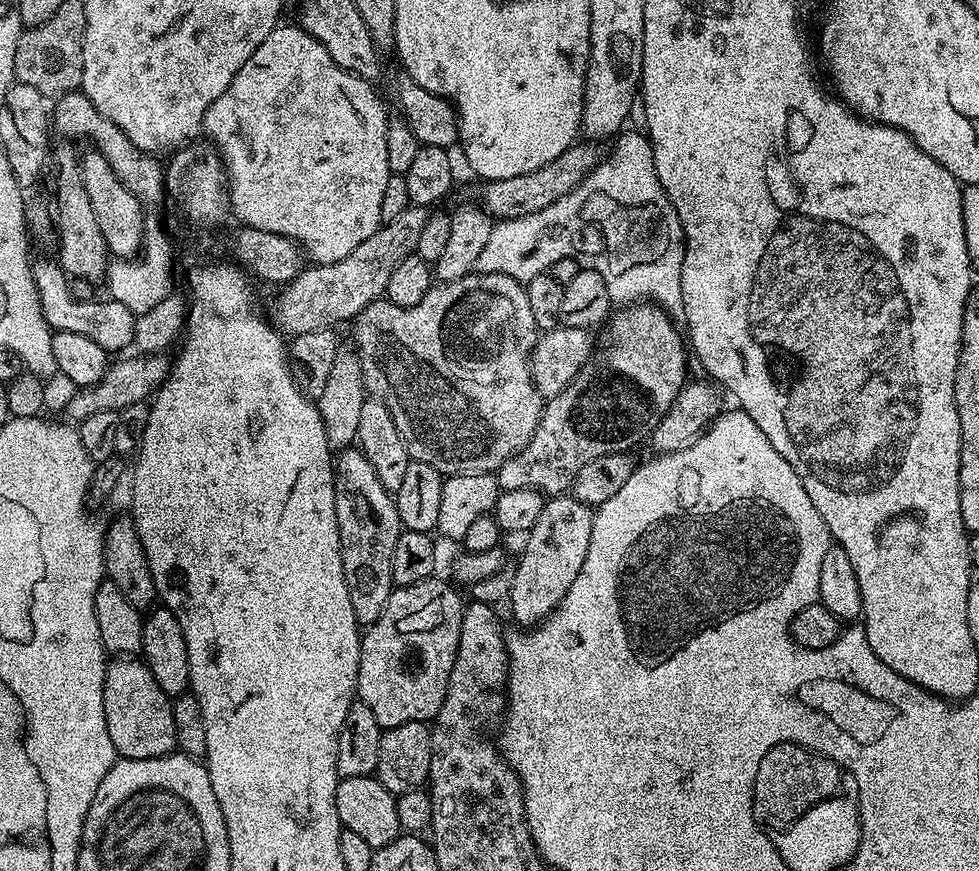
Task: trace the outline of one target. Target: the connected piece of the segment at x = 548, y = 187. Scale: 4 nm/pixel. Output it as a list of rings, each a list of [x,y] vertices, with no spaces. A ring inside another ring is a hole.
[[[583,142],[573,144],[568,151],[554,158],[554,162],[546,162],[546,166],[538,166],[538,170],[530,170],[530,174],[518,174],[518,178],[487,181],[480,192],[479,207],[489,217],[502,221],[534,214],[535,211],[543,210],[546,206],[568,196],[592,173],[598,163],[597,145],[592,142],[584,143],[588,144]]]

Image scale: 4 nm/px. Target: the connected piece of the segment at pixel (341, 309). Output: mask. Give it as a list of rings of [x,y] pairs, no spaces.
[[[410,206],[398,218],[387,221],[366,242],[360,243],[346,258],[342,258],[333,264],[316,264],[306,266],[289,284],[283,285],[279,289],[280,297],[272,304],[272,312],[276,315],[274,324],[281,333],[289,337],[298,334],[310,334],[310,330],[322,330],[323,328],[335,329],[336,324],[344,324],[353,321],[359,312],[366,306],[373,304],[375,300],[381,299],[387,293],[390,274],[398,270],[398,266],[403,260],[415,253],[418,246],[418,238],[422,238],[422,230],[426,226],[430,212],[424,206]]]

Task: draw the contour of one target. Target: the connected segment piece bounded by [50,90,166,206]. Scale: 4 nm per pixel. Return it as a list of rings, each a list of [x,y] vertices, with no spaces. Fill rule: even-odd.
[[[77,90],[67,92],[55,101],[54,107],[50,112],[50,120],[56,128],[61,132],[61,137],[76,140],[93,140],[95,151],[100,152],[106,162],[110,162],[110,166],[114,166],[114,174],[118,174],[118,178],[122,182],[122,186],[126,186],[126,190],[130,190],[130,194],[134,194],[140,199],[141,204],[145,206],[156,206],[161,199],[165,199],[164,190],[164,174],[166,171],[163,163],[159,164],[155,155],[140,152],[130,142],[130,138],[126,138],[126,134],[122,134],[122,130],[118,130],[118,126],[114,126],[114,122],[110,122],[110,118],[106,118],[102,114],[98,114],[98,110],[90,102],[90,98],[86,98],[83,91]]]

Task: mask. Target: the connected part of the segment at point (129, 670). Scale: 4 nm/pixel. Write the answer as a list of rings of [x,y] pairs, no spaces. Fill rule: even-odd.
[[[116,658],[109,663],[104,679],[104,709],[106,710],[106,730],[110,730],[110,742],[114,742],[117,753],[126,760],[145,760],[167,756],[176,748],[176,731],[172,700],[154,682],[148,665],[140,658]]]

